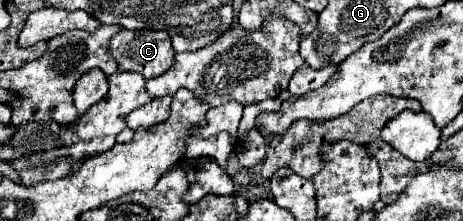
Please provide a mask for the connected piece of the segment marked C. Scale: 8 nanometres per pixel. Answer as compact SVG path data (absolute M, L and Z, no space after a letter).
M121 30L111 38L111 54L119 70L137 70L147 80L173 64L171 36L161 30Z

